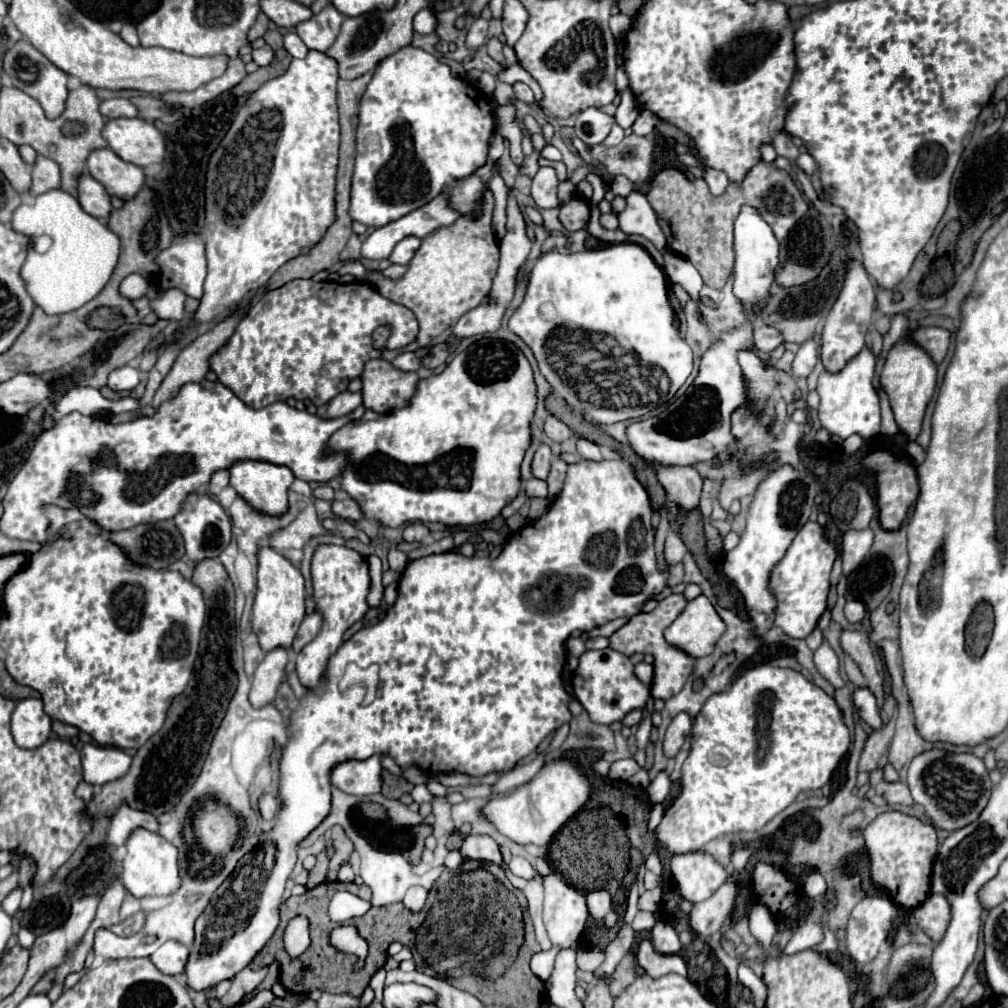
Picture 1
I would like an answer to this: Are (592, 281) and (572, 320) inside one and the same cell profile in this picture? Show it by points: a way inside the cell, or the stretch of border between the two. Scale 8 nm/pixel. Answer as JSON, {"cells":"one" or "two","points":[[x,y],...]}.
{"cells":"one","points":[[581,301]]}

